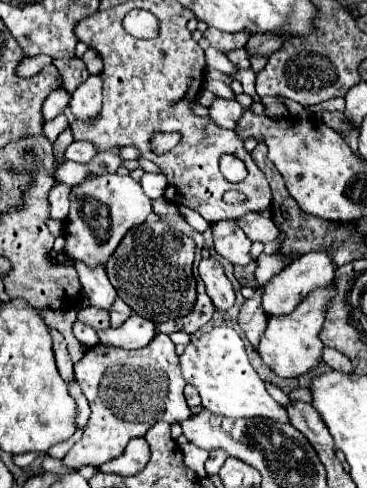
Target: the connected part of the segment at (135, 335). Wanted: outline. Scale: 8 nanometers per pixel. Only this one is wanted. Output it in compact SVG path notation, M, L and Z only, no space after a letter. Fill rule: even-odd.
M132 314L122 326L118 326L118 328L110 326L106 330L98 330L96 334L100 338L100 344L132 350L132 348L146 346L154 338L154 332L156 332L154 322Z

